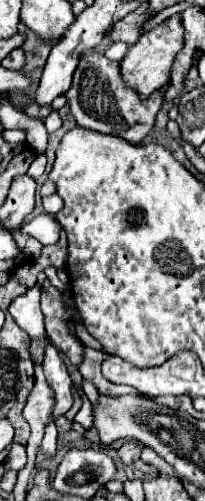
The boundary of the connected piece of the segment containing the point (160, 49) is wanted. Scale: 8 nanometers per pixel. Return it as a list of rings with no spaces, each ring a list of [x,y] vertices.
[[[171,16],[171,18],[163,20],[159,26],[155,26],[153,30],[145,32],[139,38],[139,42],[129,48],[125,58],[119,62],[121,74],[123,74],[123,82],[131,90],[135,90],[139,94],[139,98],[147,98],[151,92],[155,92],[157,88],[167,84],[169,68],[171,68],[171,64],[175,60],[175,54],[181,48],[183,48],[183,26],[181,26],[179,16]]]

